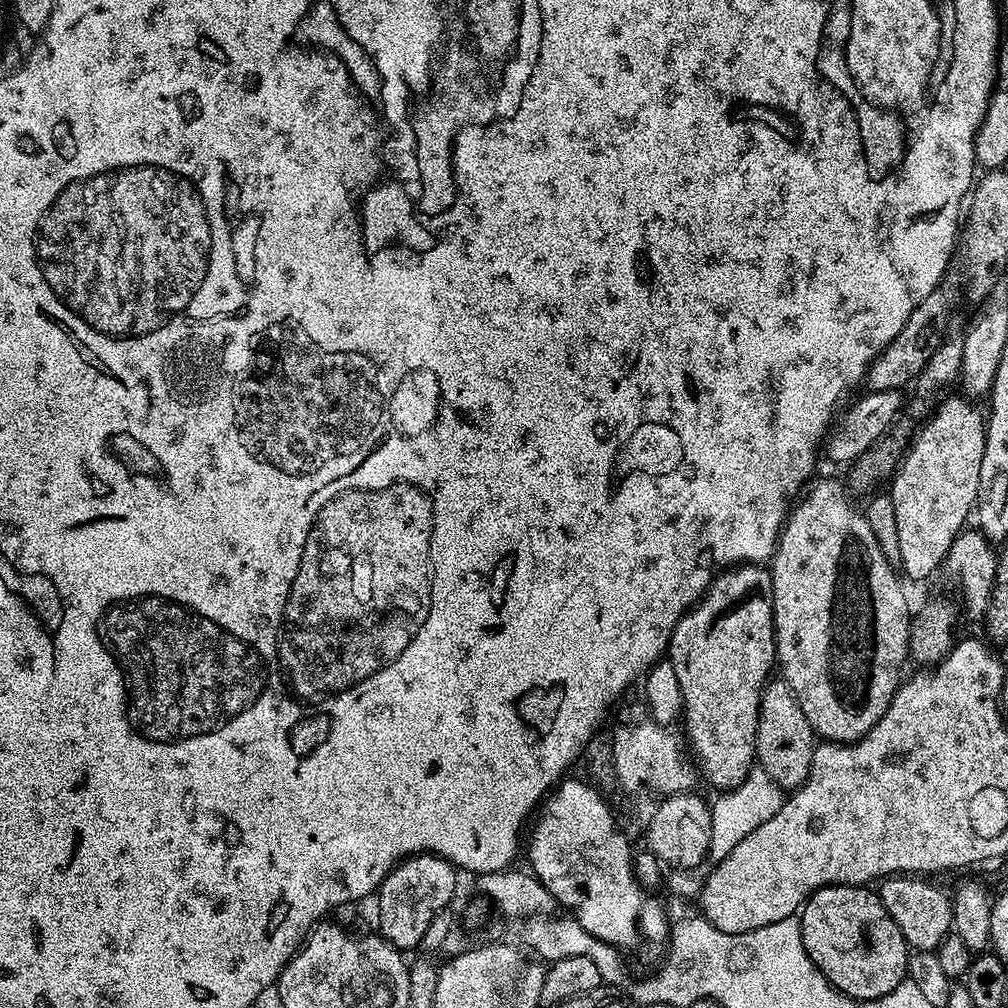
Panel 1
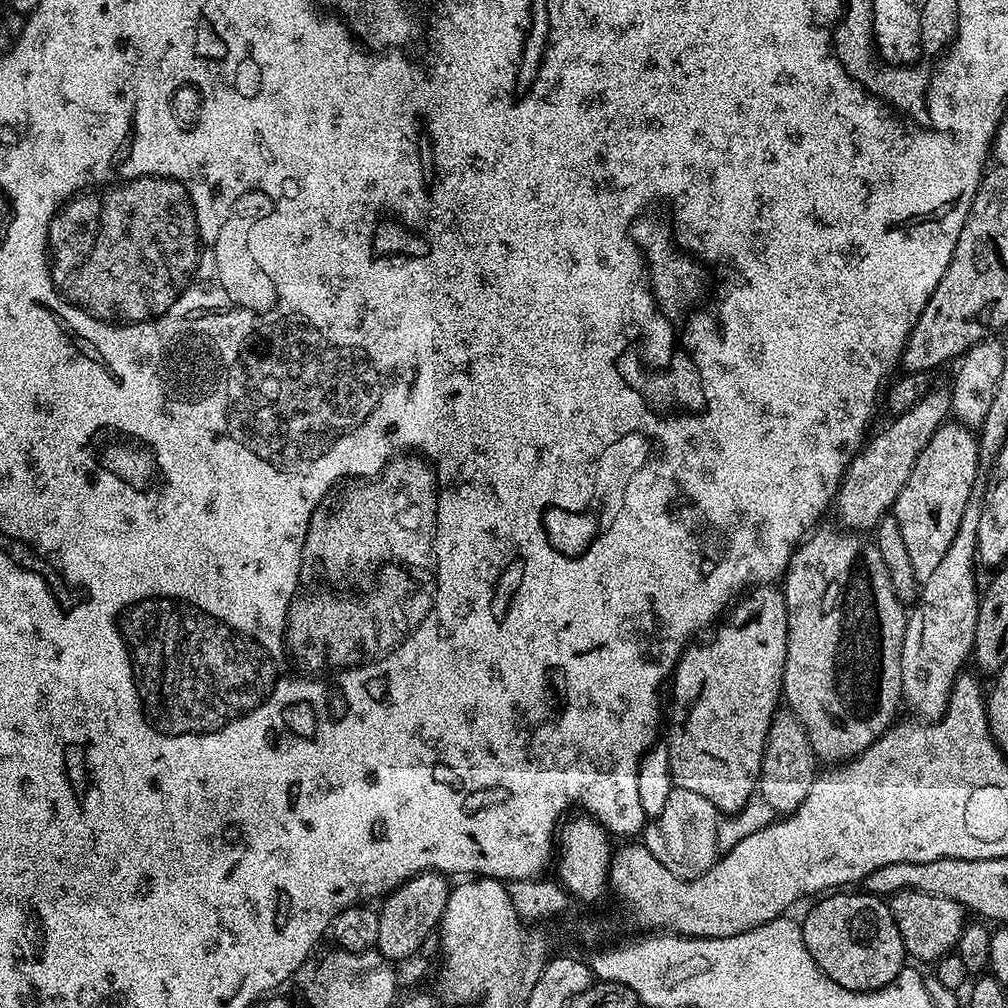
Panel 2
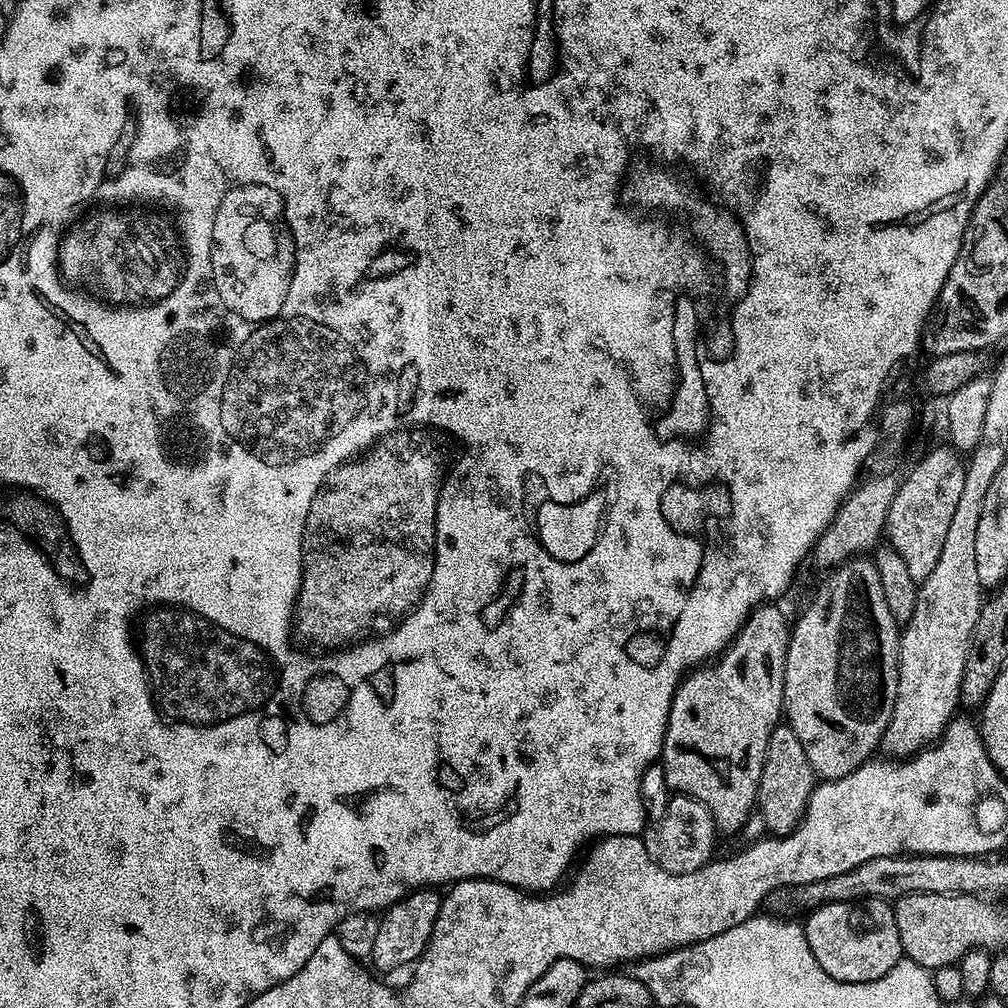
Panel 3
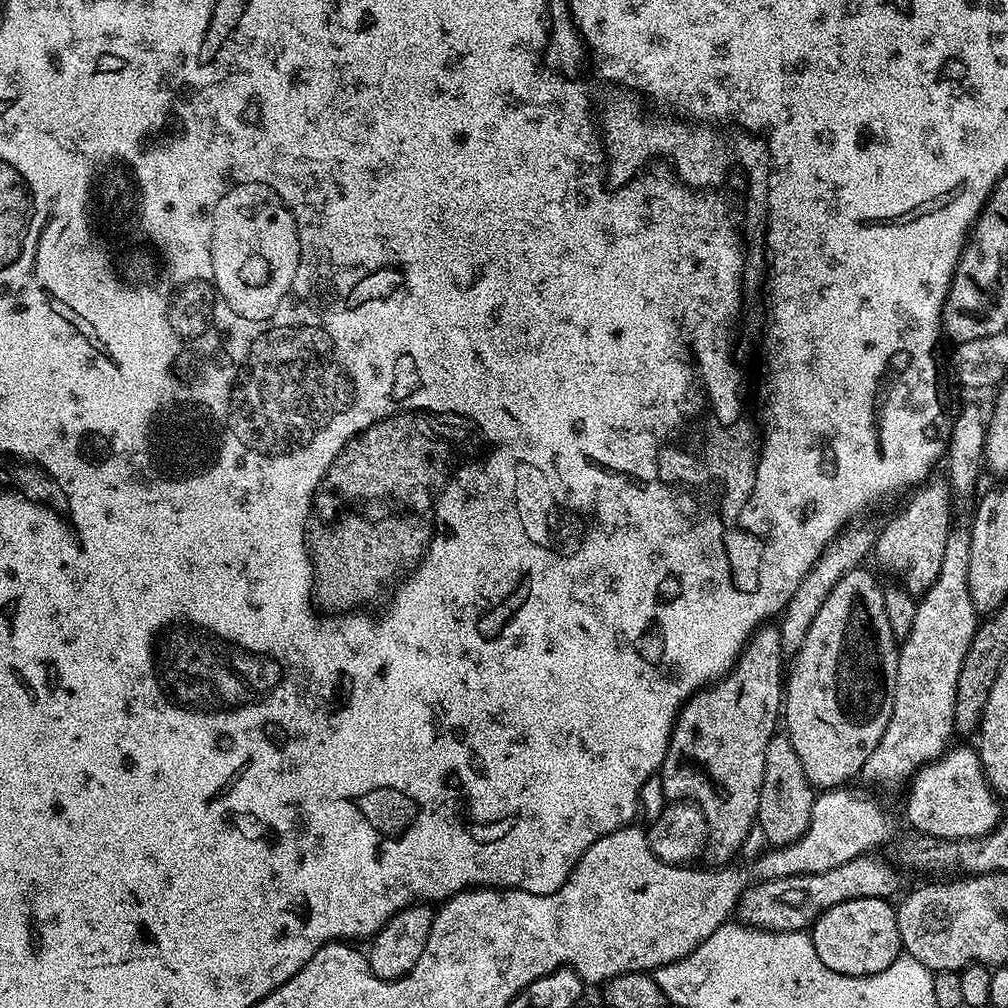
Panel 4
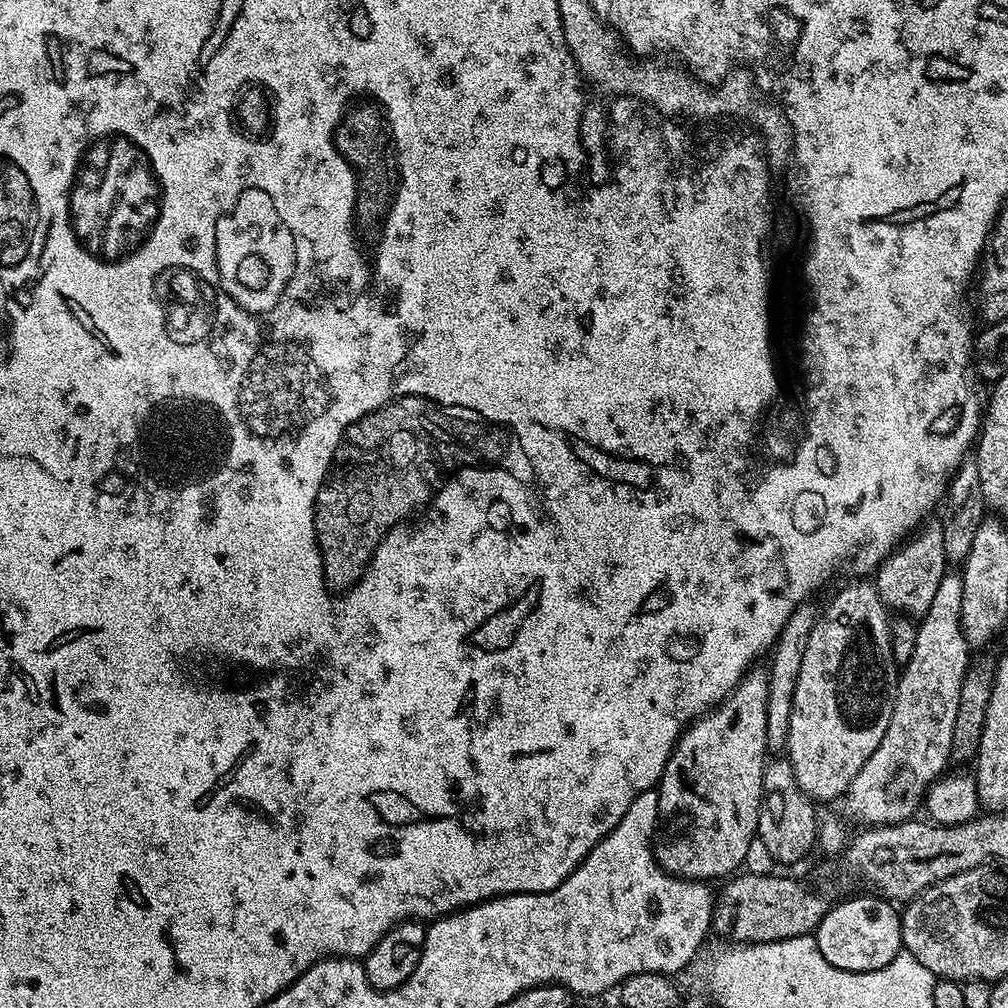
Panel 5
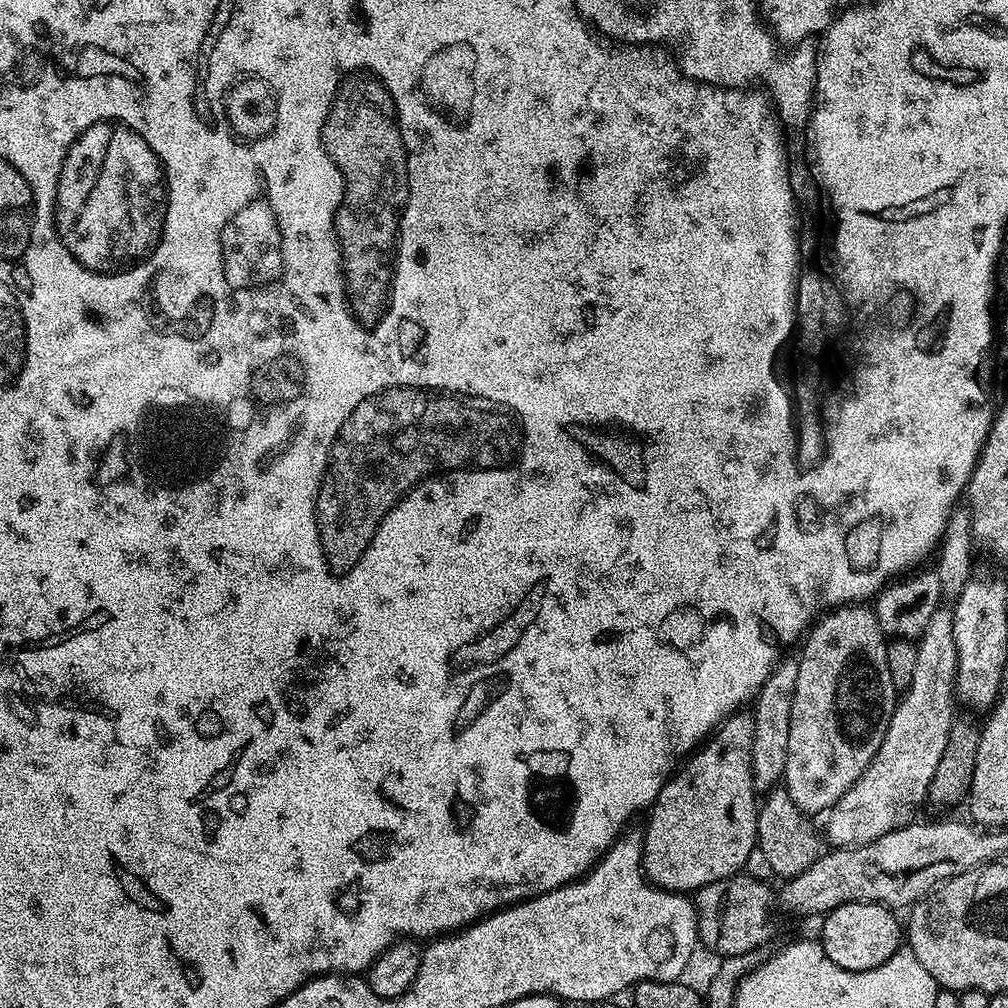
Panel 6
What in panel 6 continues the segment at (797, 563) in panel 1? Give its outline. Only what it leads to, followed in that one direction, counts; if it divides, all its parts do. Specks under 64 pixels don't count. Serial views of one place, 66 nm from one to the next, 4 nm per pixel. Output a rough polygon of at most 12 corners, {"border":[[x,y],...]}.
{"border":[[841,606],[798,653],[782,788],[824,814],[896,709],[875,611]]}

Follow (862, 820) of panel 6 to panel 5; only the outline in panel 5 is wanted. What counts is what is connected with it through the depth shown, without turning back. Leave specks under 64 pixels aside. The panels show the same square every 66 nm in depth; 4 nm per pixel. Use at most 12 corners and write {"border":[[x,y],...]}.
{"border":[[945,574],[890,726],[846,793],[864,826],[917,815],[951,761],[970,645]]}

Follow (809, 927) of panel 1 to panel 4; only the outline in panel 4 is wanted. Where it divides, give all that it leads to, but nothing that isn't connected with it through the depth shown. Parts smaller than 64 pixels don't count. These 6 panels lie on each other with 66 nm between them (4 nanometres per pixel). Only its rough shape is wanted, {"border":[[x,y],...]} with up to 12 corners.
{"border":[[884,898],[830,906],[810,929],[830,970],[878,974],[902,954]]}

